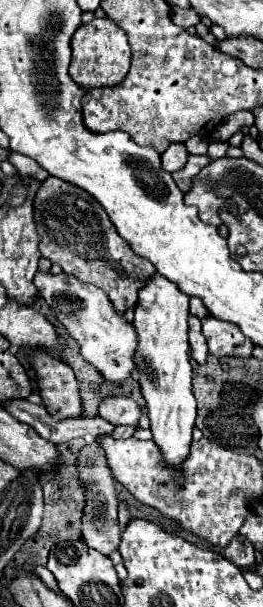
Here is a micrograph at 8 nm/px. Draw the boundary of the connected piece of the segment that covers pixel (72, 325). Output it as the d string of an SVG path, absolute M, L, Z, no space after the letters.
M38 272L34 284L38 288L38 294L52 308L58 322L78 342L80 356L90 362L106 382L120 384L122 380L128 380L132 376L132 372L136 370L134 356L138 350L138 334L134 330L134 324L126 322L126 318L116 312L106 292L92 284L84 284L64 272L58 276Z

